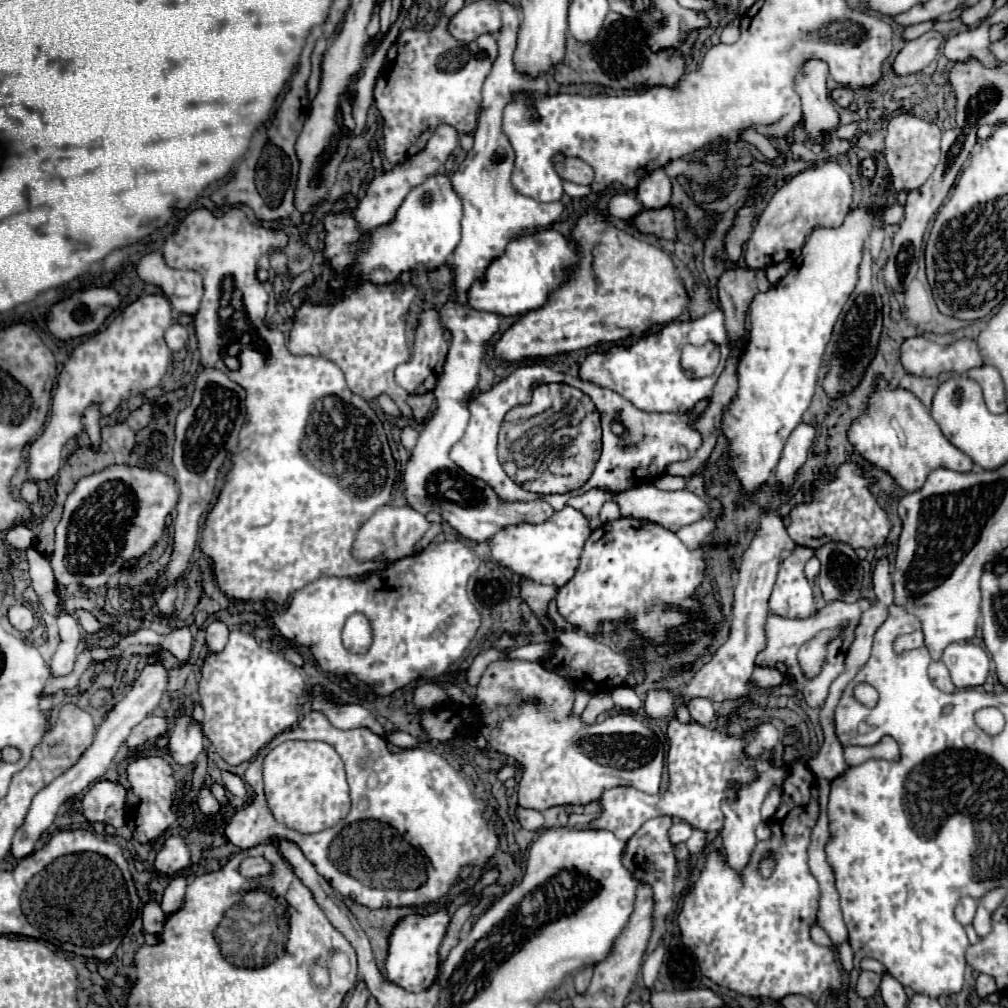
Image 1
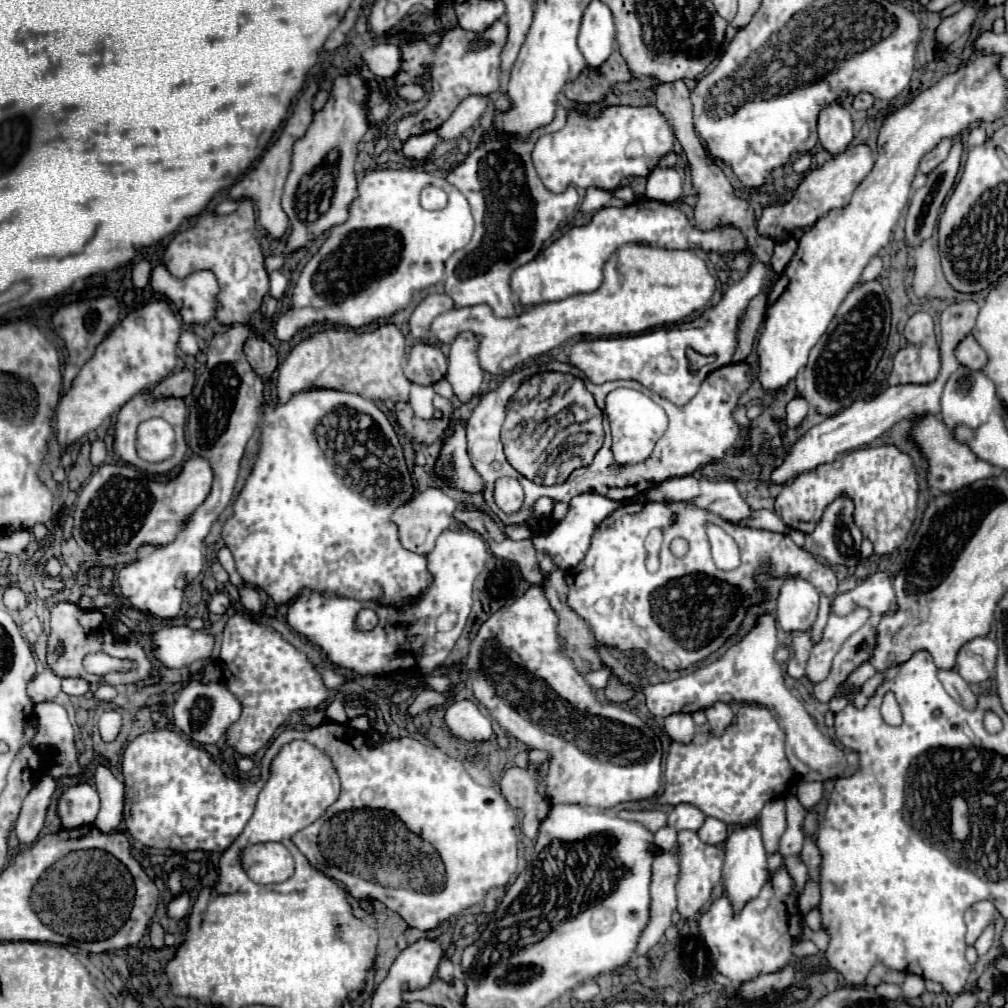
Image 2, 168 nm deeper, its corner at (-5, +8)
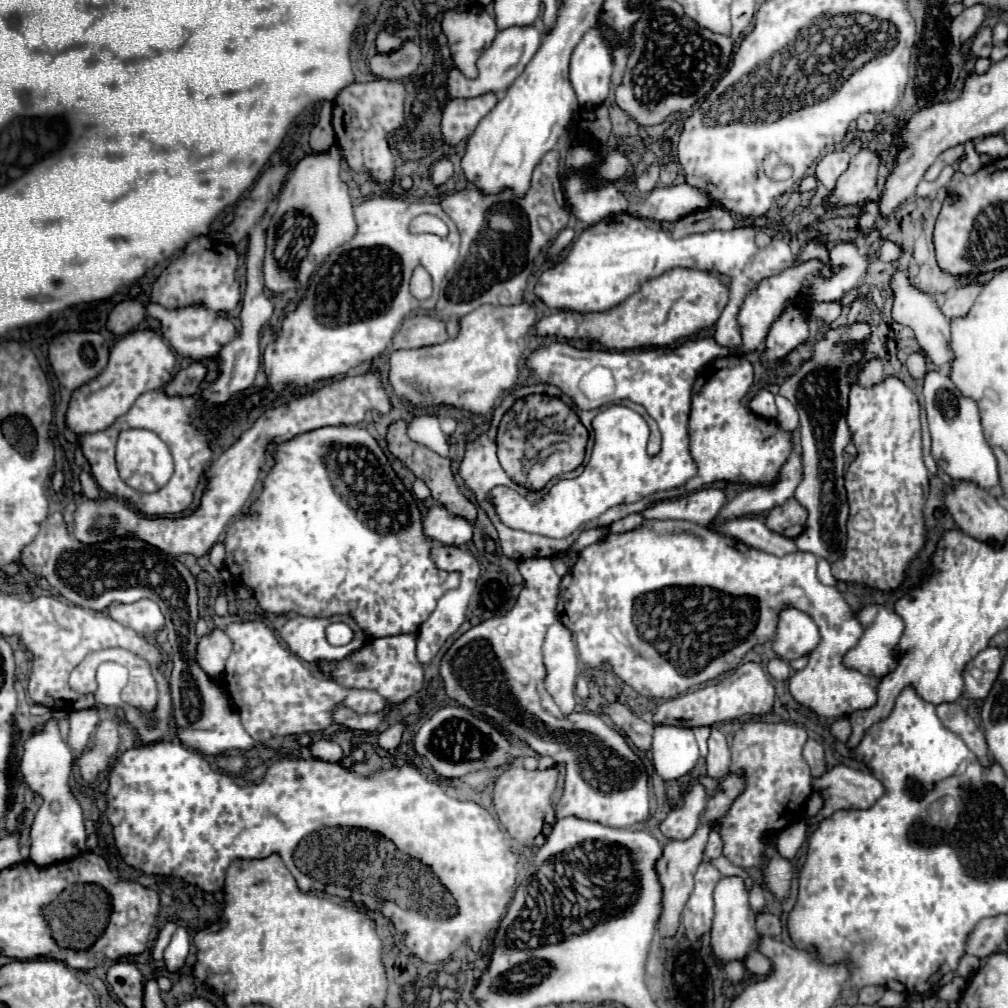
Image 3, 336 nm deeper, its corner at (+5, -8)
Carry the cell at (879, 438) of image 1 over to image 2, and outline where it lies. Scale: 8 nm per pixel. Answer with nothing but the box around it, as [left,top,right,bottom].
[914,416,994,492]

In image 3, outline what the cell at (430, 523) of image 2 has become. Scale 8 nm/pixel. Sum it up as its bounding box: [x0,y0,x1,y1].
[422,506,474,546]

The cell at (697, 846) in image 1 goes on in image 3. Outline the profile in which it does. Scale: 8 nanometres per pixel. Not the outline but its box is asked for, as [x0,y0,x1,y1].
[704,832,722,858]

